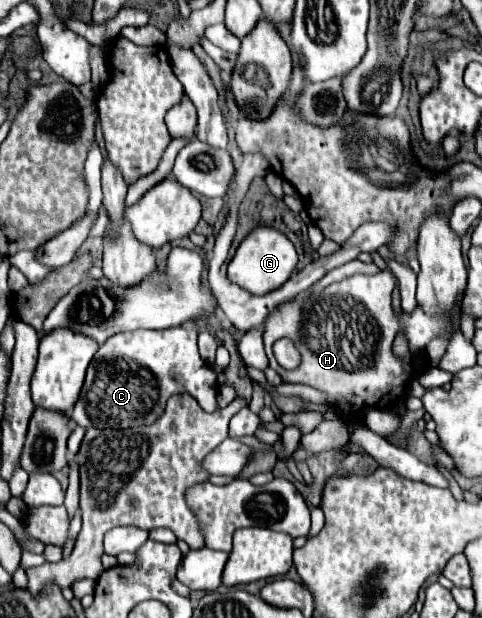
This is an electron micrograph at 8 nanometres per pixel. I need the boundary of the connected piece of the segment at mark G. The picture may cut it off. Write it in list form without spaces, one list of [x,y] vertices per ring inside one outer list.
[[[256,226],[238,246],[234,258],[228,264],[228,278],[250,294],[266,294],[280,288],[292,274],[298,262],[294,244],[280,230],[272,226]]]

